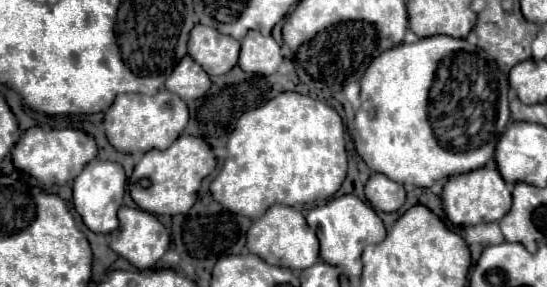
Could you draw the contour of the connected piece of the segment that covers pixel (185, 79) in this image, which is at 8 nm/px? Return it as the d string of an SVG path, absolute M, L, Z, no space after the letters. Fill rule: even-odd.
M184 56L178 62L176 70L170 74L166 88L178 94L182 100L194 100L194 98L206 96L206 92L210 90L210 78L200 64Z

